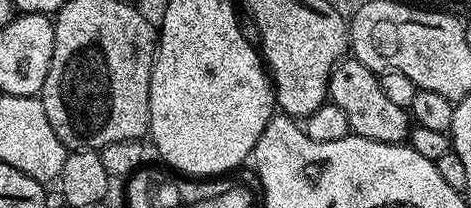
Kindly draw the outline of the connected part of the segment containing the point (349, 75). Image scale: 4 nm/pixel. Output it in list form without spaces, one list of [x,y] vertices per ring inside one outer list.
[[[343,58],[330,74],[329,102],[340,105],[341,111],[348,117],[351,132],[365,139],[381,143],[405,144],[410,137],[412,116],[405,107],[395,105],[380,89],[378,75],[368,69],[359,59]]]

